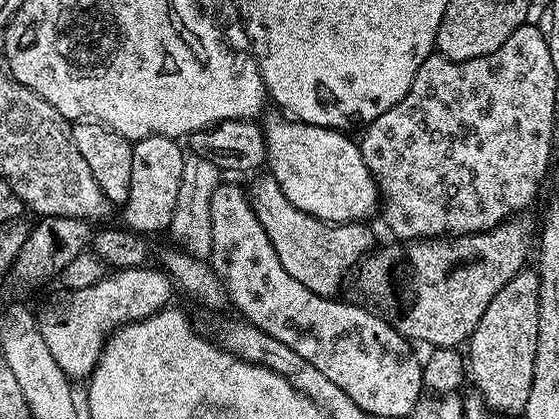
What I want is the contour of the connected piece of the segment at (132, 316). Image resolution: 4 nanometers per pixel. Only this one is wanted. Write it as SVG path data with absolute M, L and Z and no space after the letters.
M144 265L133 269L115 269L110 272L97 285L89 285L85 289L60 290L60 295L55 295L40 311L37 311L37 322L41 337L45 339L45 345L49 347L49 353L53 353L53 361L61 365L64 374L72 380L86 380L98 363L99 354L102 353L103 344L108 336L127 323L139 322L149 318L166 308L172 301L171 289L173 282L171 276L158 266Z

